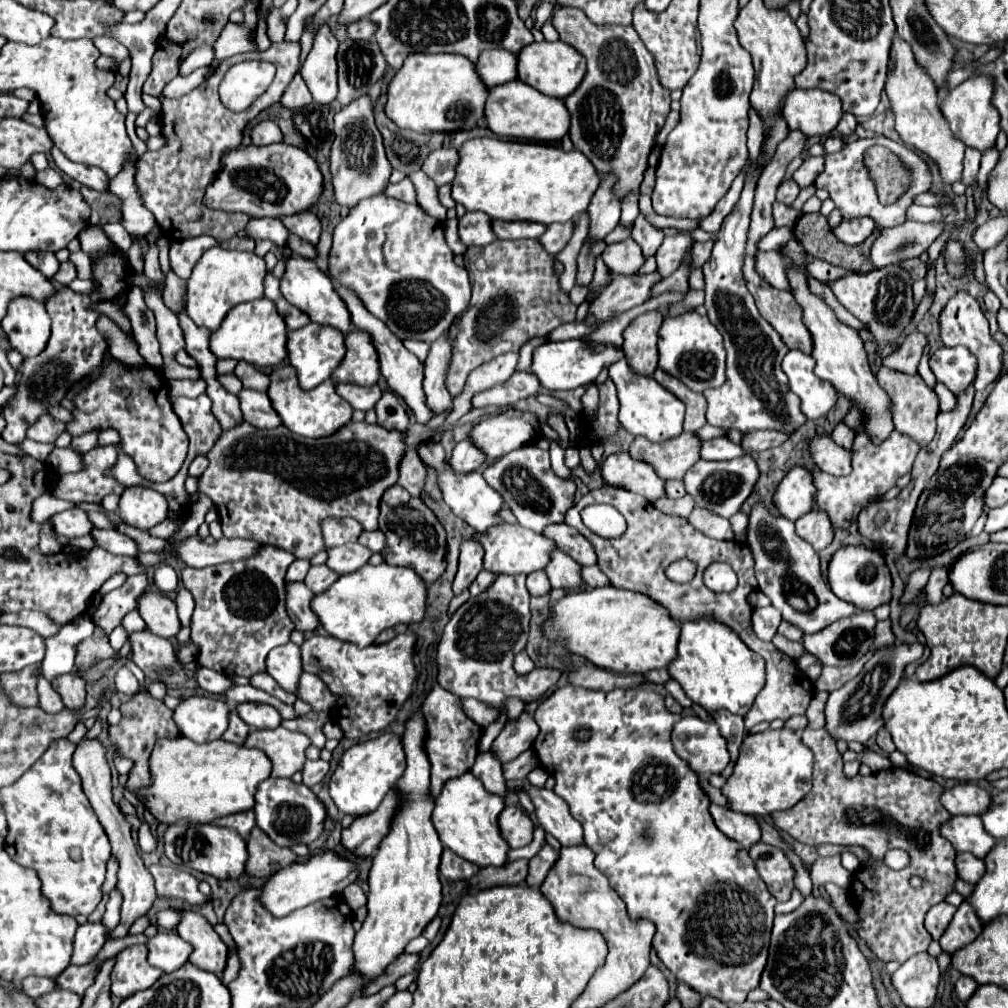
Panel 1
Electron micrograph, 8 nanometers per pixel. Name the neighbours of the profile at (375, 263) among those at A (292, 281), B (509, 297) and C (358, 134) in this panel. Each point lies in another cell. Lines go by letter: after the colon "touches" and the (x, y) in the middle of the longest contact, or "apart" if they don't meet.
A: touches (328, 274)
B: touches (470, 296)
C: touches (365, 198)

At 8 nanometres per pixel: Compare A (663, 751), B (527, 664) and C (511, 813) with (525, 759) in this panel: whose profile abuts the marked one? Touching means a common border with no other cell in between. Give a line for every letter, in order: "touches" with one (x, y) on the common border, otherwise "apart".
A: touches (535, 756)
B: apart
C: apart

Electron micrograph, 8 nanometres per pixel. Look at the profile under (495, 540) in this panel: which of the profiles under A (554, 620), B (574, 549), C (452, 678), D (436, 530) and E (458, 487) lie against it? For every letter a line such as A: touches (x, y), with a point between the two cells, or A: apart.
A: apart
B: touches (549, 539)
C: touches (512, 573)
D: apart
E: touches (490, 526)

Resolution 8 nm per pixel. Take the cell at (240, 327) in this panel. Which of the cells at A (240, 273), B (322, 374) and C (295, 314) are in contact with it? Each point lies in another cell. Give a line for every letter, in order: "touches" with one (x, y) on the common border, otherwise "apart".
A: touches (233, 307)
B: touches (286, 346)
C: touches (281, 315)

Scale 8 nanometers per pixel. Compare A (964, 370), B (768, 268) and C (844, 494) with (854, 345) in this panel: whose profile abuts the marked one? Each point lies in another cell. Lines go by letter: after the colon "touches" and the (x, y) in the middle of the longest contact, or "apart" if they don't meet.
A: apart
B: touches (785, 269)
C: touches (871, 436)

